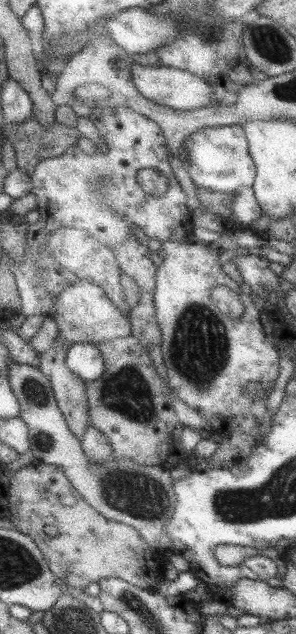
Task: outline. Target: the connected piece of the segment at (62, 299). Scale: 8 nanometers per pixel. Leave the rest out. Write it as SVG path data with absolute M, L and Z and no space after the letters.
M78 279L75 284L63 288L54 299L50 315L57 322L57 342L65 349L73 343L104 342L111 338L130 335L128 317L123 316L121 310L117 310L117 306L105 296L101 287L87 280Z

